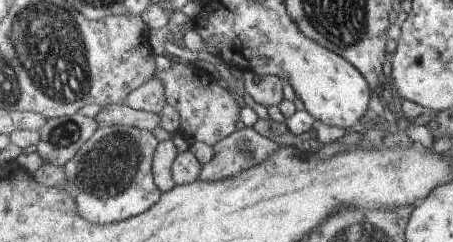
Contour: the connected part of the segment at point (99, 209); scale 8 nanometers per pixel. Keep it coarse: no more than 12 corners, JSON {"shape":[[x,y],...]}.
{"shape":[[98,127],[66,165],[80,215],[100,225],[163,194],[150,130]]}

